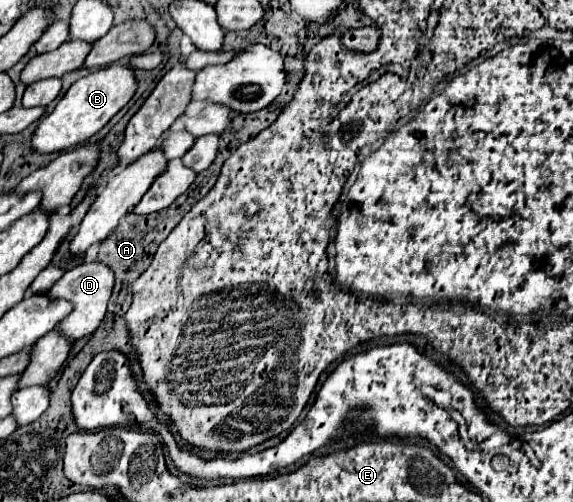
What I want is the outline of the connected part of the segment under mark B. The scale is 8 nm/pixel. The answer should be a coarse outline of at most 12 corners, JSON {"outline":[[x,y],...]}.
{"outline":[[127,65],[75,81],[31,143],[71,149],[135,95]]}

